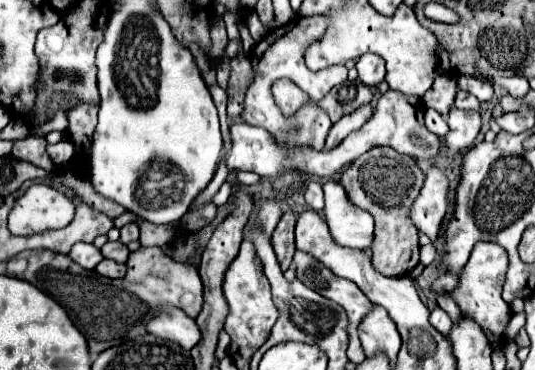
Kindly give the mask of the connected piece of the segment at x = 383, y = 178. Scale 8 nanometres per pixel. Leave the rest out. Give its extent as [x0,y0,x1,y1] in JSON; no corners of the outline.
[341,147,425,277]

